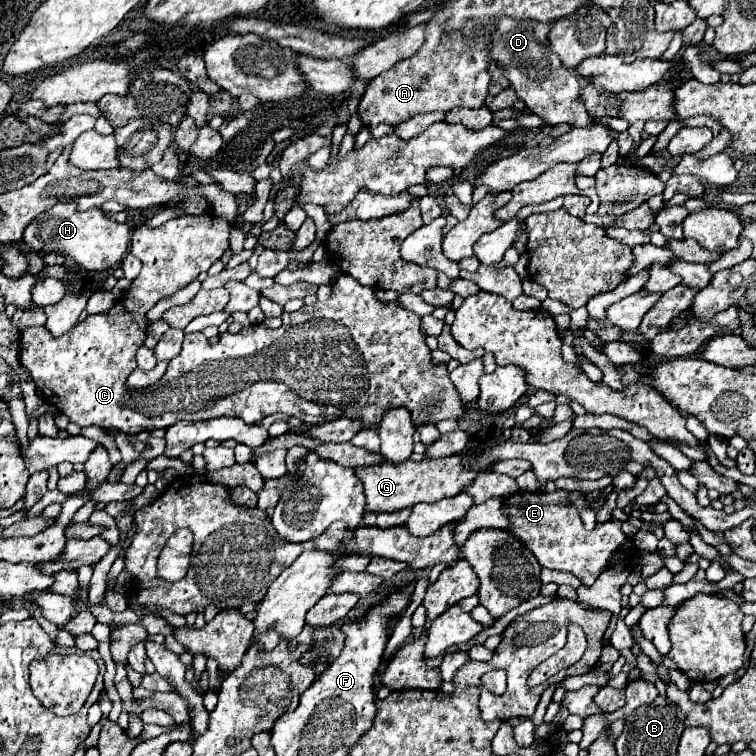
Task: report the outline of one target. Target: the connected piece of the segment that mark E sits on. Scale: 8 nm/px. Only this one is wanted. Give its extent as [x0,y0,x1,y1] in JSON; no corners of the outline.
[504,491,626,585]

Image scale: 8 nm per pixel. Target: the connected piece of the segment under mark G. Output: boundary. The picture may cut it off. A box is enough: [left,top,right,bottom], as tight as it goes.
[354,455,476,513]

